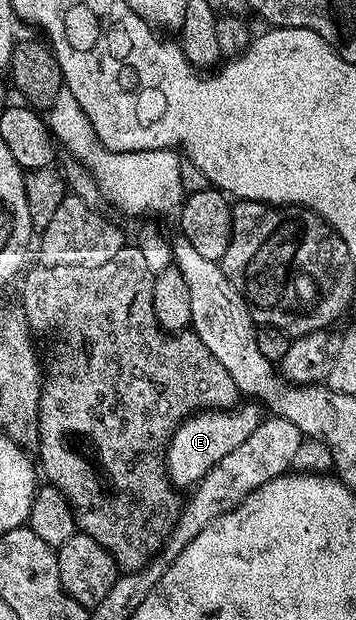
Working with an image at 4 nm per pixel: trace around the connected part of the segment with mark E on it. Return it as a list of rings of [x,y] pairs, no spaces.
[[[256,403],[244,404],[237,404],[231,409],[206,409],[202,413],[194,413],[172,432],[164,463],[168,470],[168,480],[177,490],[184,491],[184,488],[187,490],[195,486],[223,457],[230,455],[234,447],[246,443],[246,439],[254,435],[262,420],[261,406]]]

